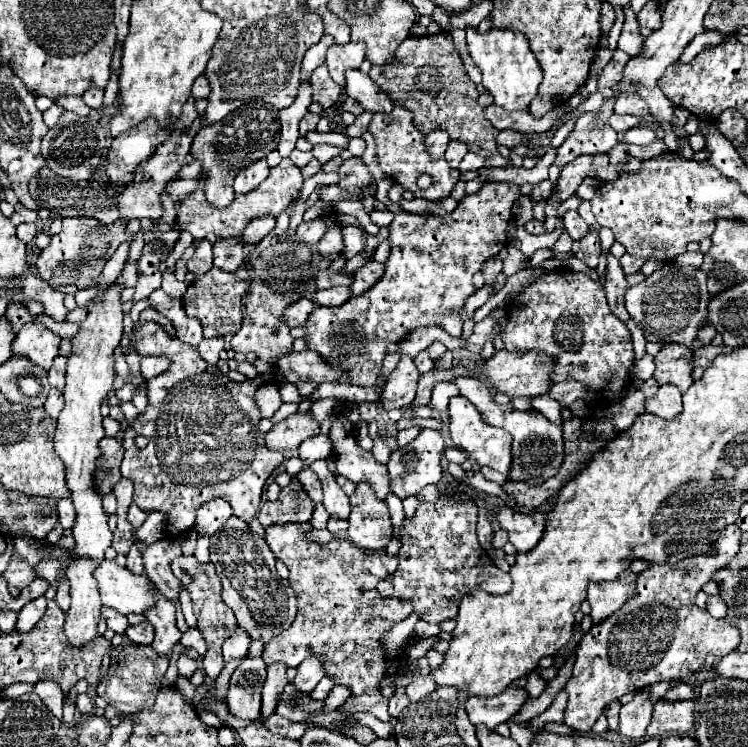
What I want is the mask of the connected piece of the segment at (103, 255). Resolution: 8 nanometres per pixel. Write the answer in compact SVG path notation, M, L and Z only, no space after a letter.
M84 216L64 218L60 234L52 236L50 244L40 252L36 260L38 276L46 280L54 290L62 290L68 294L74 294L82 288L96 286L104 262L114 254L120 242L128 240L126 224L128 222L120 222L120 220L112 224L102 224L96 218L84 218Z

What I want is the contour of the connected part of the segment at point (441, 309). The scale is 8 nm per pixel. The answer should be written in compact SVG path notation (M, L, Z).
M486 182L476 194L464 196L458 202L458 208L446 216L416 216L408 212L394 216L394 222L390 224L390 256L386 260L386 272L376 286L360 296L348 298L344 306L318 306L304 326L308 350L318 352L328 366L342 370L336 384L374 386L388 344L402 342L420 326L440 326L456 338L462 336L462 320L458 312L462 310L466 298L474 292L472 276L488 258L496 256L506 246L506 224L512 218L512 204L518 196L520 190L512 182Z

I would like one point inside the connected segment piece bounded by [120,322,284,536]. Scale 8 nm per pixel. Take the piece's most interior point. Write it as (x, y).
(203, 440)

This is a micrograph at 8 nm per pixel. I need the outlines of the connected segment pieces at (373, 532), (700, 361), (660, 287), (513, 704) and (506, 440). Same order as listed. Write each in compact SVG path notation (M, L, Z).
M356 484L354 494L350 496L350 518L348 518L348 538L364 550L384 550L388 546L388 542L392 540L392 520L390 520L390 512L386 508L386 502L376 498L376 494L372 494L372 488L368 484Z
M702 346L694 352L694 372L692 372L692 378L694 380L700 380L702 374L706 372L706 368L712 364L712 360L724 352L730 352L732 348L730 346Z
M666 264L662 270L650 274L642 284L628 288L626 310L640 324L648 342L678 342L692 346L700 322L708 316L708 290L706 274L700 268Z
M508 686L504 692L492 698L480 698L470 696L466 700L466 714L474 726L484 724L488 728L494 728L502 722L508 722L520 708L530 700L530 694L526 688Z
M454 396L450 400L448 414L450 414L450 436L454 446L468 452L468 456L476 460L480 466L490 466L508 478L512 464L512 436L506 430L488 426L482 414L478 414L478 408L472 406L472 402L468 402L464 396Z

